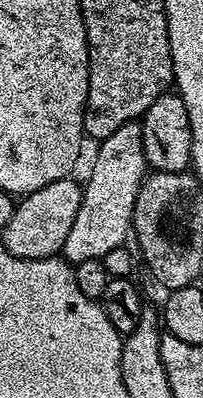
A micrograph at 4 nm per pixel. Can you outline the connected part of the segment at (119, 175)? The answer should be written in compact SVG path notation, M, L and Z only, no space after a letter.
M133 120L124 126L120 126L120 130L108 134L108 138L101 141L96 166L93 167L91 176L85 180L82 189L80 211L76 214L76 222L72 222L72 230L68 234L61 251L61 255L71 265L88 262L89 260L102 261L104 254L109 254L111 250L121 248L127 243L126 236L128 240L134 227L134 203L138 197L142 181L146 179L147 175L148 165L144 154L142 125L139 121Z

